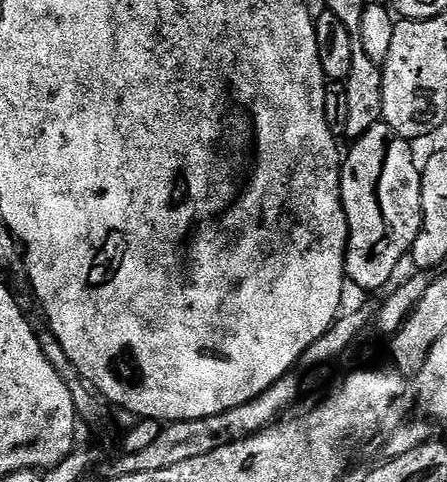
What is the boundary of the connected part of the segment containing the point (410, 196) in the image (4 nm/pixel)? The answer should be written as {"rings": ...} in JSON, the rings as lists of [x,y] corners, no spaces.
{"rings":[[[383,123],[370,127],[370,131],[366,131],[366,135],[355,138],[351,142],[352,150],[347,150],[346,156],[343,158],[340,167],[340,202],[344,205],[344,214],[348,220],[348,249],[344,253],[344,272],[347,280],[352,281],[360,289],[380,289],[392,276],[396,273],[396,268],[412,252],[412,244],[414,239],[418,239],[420,228],[424,222],[424,212],[422,211],[422,169],[416,165],[416,157],[412,154],[413,146],[402,135],[398,135],[390,126]]]}

